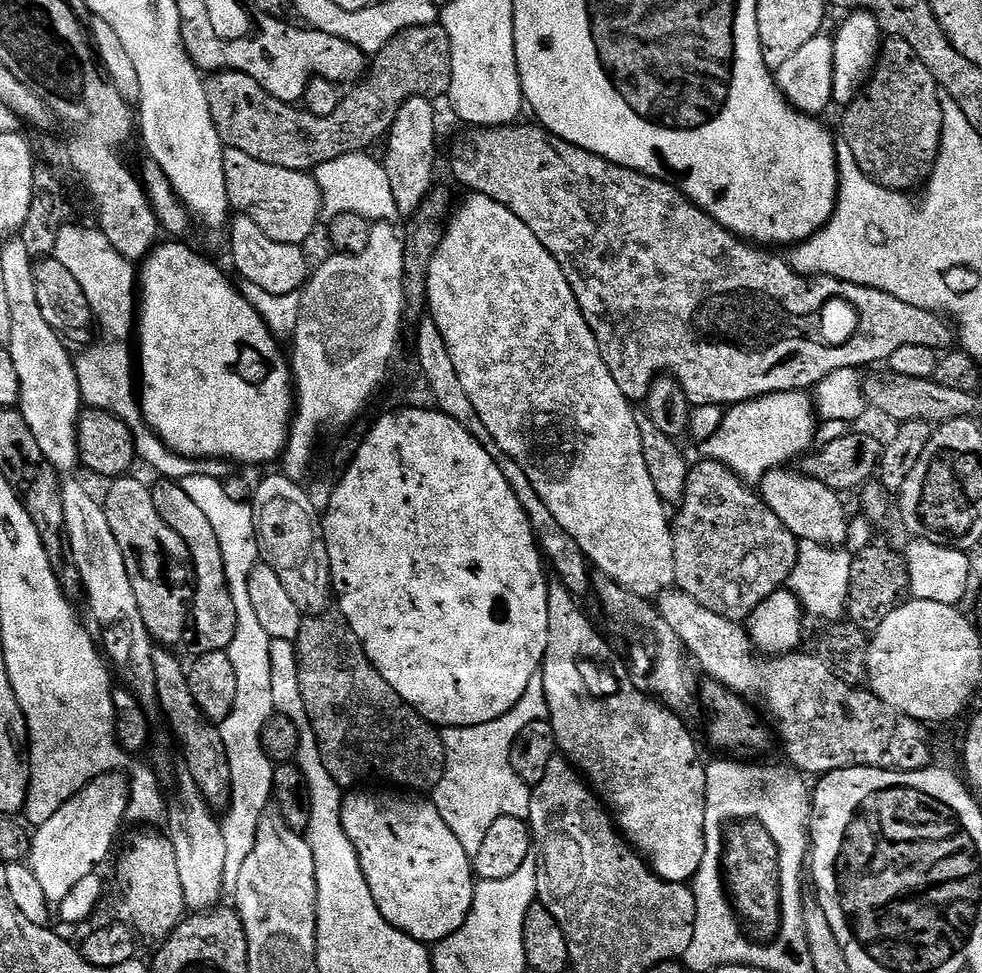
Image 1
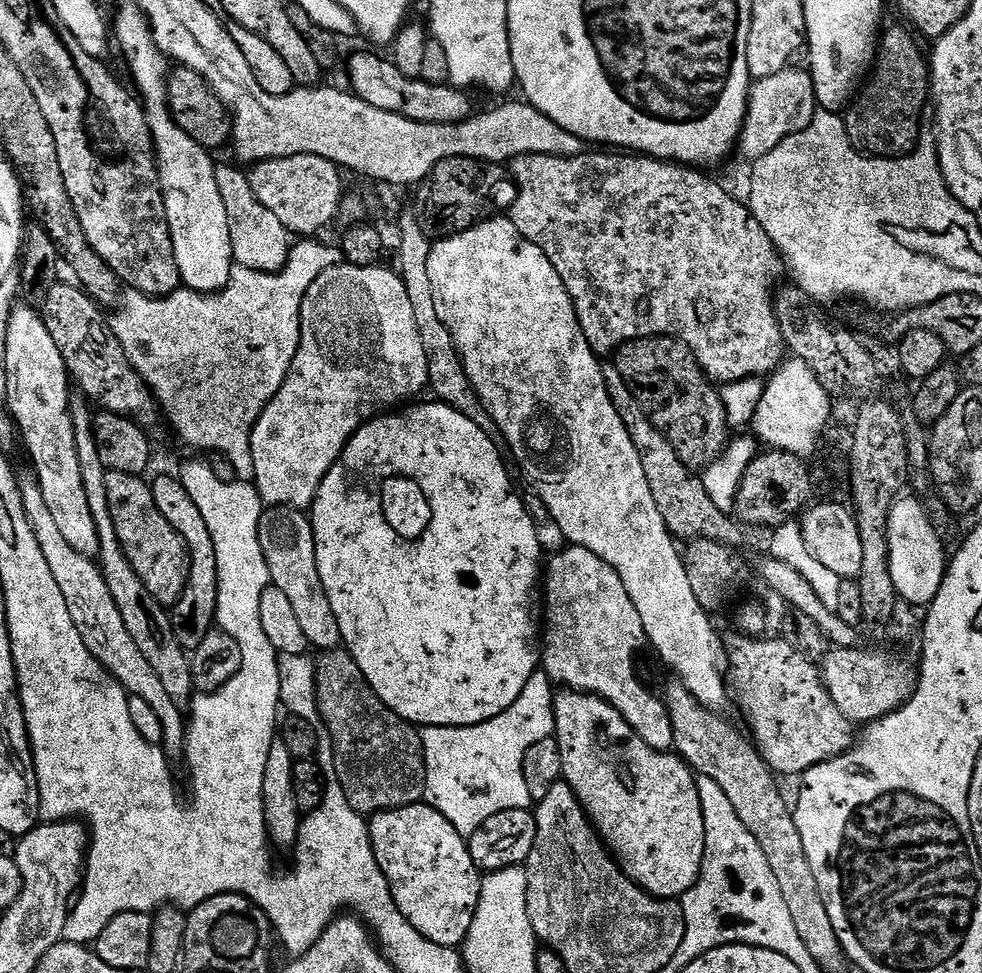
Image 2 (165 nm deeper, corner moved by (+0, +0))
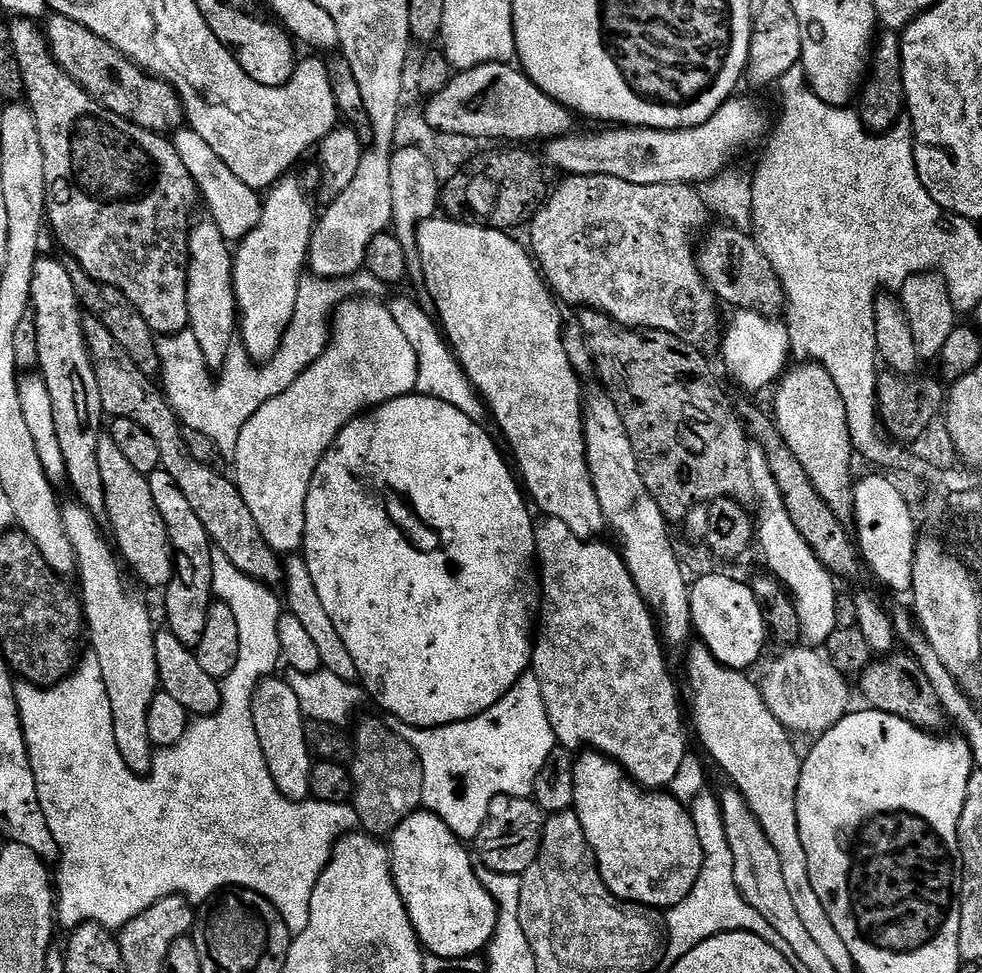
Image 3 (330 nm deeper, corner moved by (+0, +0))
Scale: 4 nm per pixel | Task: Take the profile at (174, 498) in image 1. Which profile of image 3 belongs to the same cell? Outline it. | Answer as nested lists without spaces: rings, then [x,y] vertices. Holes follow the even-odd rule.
[[[157,468],[147,476],[150,494],[154,494],[154,506],[158,514],[162,514],[162,522],[166,522],[168,537],[172,539],[172,550],[176,562],[176,572],[168,587],[163,589],[164,612],[168,615],[167,631],[178,638],[187,648],[196,649],[202,642],[202,633],[206,631],[206,614],[214,602],[212,590],[212,554],[214,545],[206,534],[206,526],[194,514],[190,502],[178,490],[178,482],[166,474],[164,468]]]

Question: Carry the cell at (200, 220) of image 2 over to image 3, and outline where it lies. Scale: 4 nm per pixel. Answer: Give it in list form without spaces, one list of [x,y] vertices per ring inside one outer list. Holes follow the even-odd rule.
[[[197,219],[188,233],[188,328],[194,338],[198,338],[202,358],[206,358],[209,368],[213,370],[223,368],[238,332],[233,259],[230,241],[222,234],[215,220]]]

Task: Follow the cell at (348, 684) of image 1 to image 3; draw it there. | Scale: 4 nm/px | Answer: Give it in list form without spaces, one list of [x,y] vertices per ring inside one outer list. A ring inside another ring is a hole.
[[[364,720],[354,731],[350,771],[359,827],[369,836],[391,837],[395,828],[423,805],[424,771],[414,746],[410,746],[395,727],[380,720]]]

